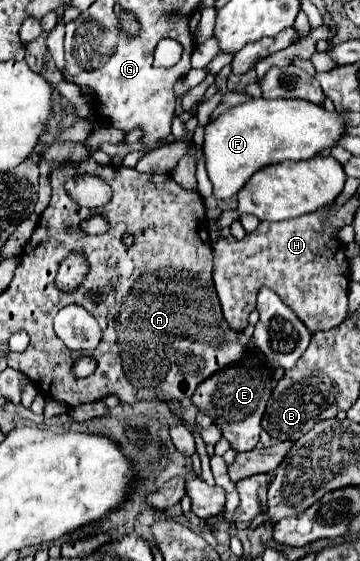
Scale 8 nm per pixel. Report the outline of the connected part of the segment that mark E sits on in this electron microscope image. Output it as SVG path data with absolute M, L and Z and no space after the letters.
M250 352L244 360L234 362L218 372L214 372L210 378L206 378L194 392L192 402L196 408L204 414L208 414L214 424L222 430L224 438L230 440L232 448L238 452L252 450L258 444L260 436L260 420L264 416L264 408L268 398L272 396L274 376L272 370L262 362L258 352Z

